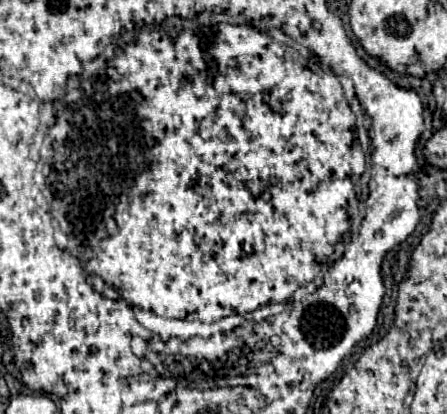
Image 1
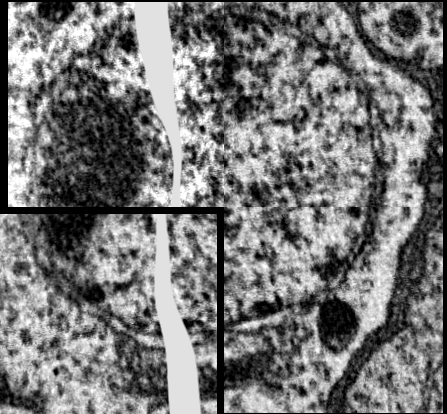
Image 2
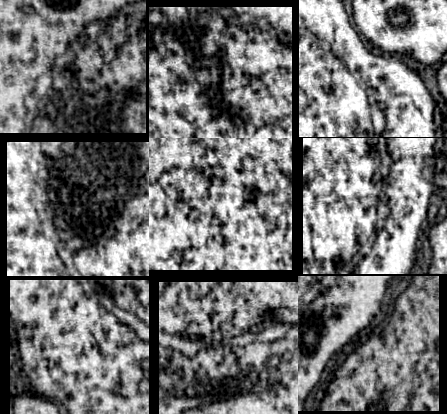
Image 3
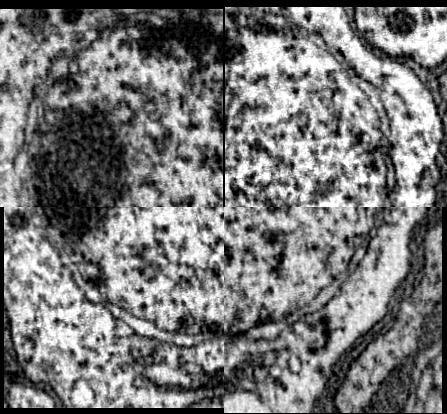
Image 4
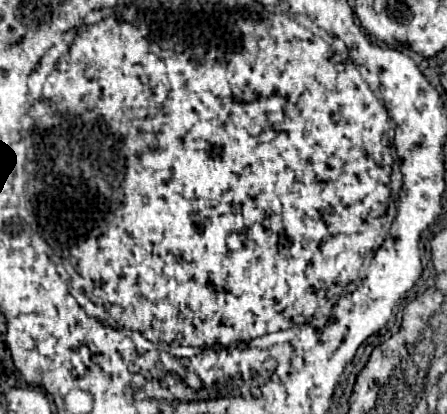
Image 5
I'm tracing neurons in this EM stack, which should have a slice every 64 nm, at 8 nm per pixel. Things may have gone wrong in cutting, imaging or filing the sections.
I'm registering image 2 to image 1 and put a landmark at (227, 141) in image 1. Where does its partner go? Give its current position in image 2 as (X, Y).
(228, 142)

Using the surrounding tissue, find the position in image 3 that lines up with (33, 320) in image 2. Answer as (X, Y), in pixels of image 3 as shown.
(59, 315)

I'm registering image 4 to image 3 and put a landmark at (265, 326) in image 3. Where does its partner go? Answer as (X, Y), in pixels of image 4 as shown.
(251, 319)

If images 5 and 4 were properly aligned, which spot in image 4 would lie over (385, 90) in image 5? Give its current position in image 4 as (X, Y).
(386, 97)

